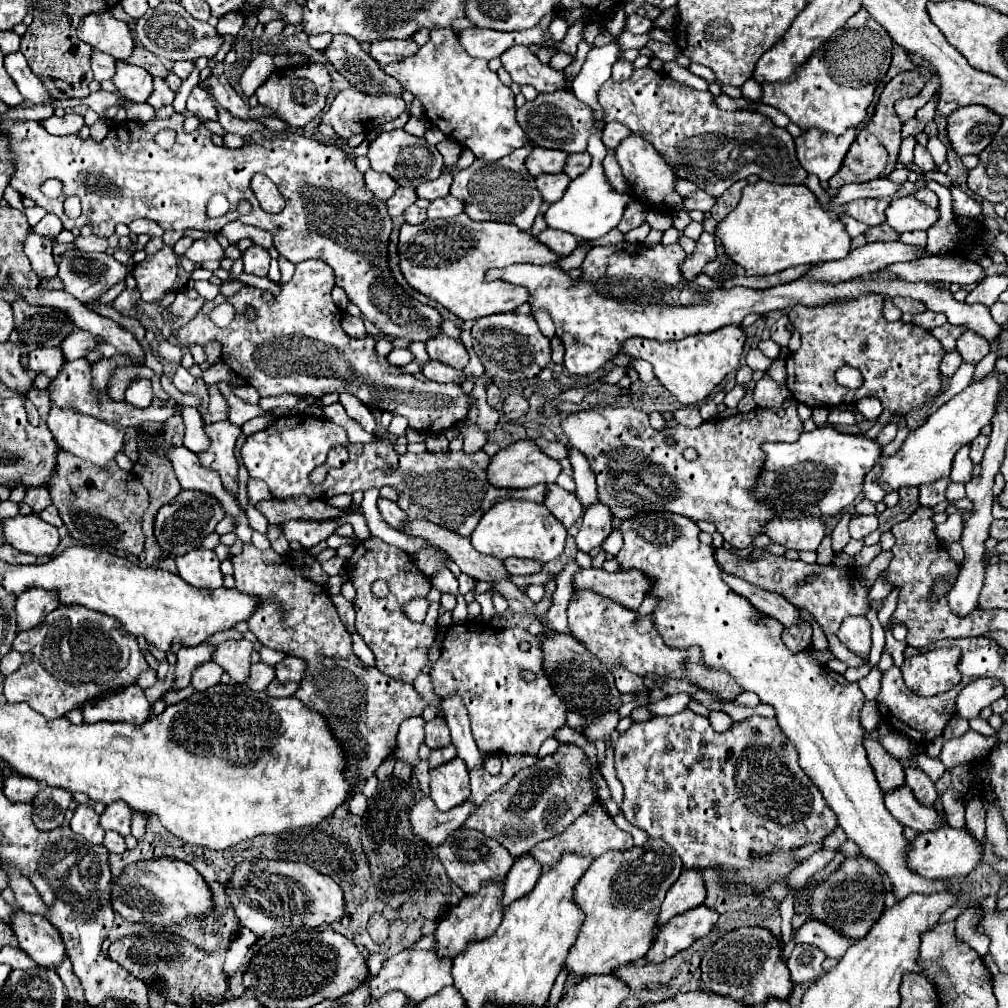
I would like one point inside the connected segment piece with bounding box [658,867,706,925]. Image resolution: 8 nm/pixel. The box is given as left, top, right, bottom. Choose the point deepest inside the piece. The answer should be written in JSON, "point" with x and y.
{"point":[689,891]}

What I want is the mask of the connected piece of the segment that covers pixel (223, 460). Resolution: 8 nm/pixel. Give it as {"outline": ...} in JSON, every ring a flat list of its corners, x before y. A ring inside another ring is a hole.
{"outline":[[230,421,204,425,204,431,210,439,210,447,198,453,198,459,200,463,204,463,204,467,220,475,222,485,224,489,228,489,228,493,236,495,238,493,238,461,234,457,234,443,242,435,242,431]]}

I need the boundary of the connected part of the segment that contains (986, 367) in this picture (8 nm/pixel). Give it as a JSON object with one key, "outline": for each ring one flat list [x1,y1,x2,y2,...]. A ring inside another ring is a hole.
{"outline":[[998,341,990,343,990,353,976,365,976,371,974,371,972,381,978,381,980,377,986,377,994,369,994,363,996,363,996,347,998,347]]}

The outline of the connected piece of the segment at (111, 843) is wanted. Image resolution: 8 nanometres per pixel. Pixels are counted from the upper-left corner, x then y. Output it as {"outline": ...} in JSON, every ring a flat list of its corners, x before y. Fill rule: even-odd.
{"outline":[[108,831,108,833,106,833,106,837,104,837,104,847,106,847,110,853,124,853,124,851,126,851,124,837,118,835,116,831]]}

